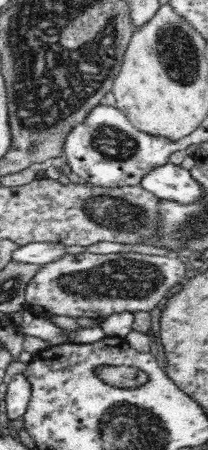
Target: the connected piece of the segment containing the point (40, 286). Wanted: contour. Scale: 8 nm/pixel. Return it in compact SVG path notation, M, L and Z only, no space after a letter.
M66 253L40 265L26 286L24 309L39 317L68 315L94 320L113 313L149 312L168 297L172 285L188 276L185 265L171 255Z

